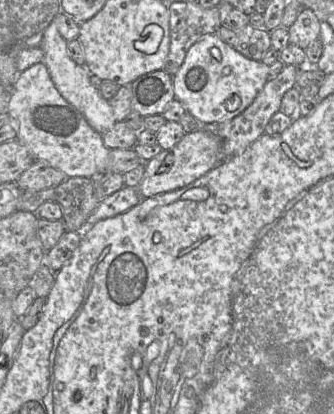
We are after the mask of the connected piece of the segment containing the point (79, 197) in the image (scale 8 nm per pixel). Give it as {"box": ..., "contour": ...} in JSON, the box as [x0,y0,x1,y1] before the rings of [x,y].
{"box":[17,177,101,232],"contour":[[[69,177],[63,183],[39,191],[22,191],[17,211],[36,213],[47,201],[60,204],[67,231],[83,232],[88,218],[101,202],[92,178]]]}

